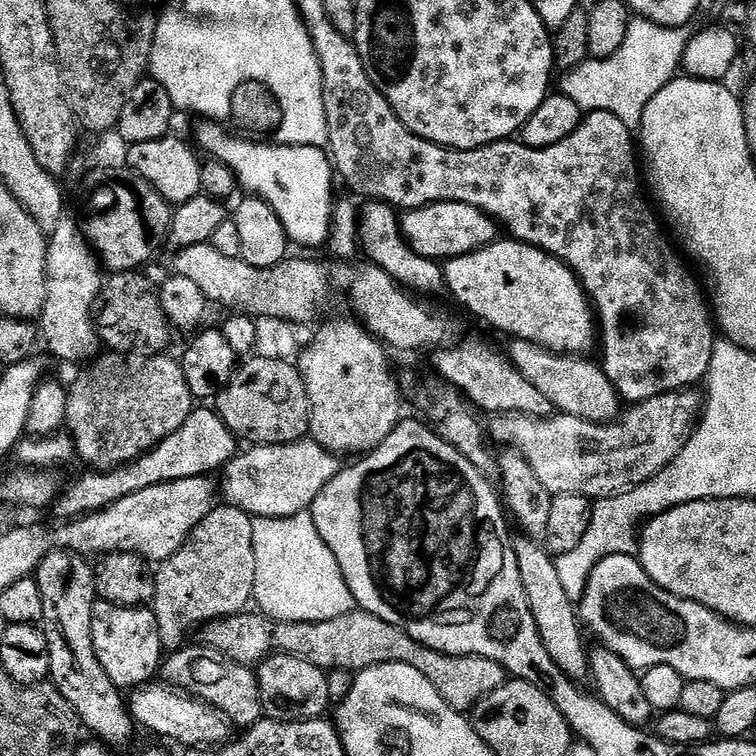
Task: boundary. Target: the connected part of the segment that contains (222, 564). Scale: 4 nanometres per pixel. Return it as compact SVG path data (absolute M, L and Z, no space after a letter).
M224 504L223 506L213 507L210 514L206 514L206 518L202 518L202 522L198 522L198 526L192 533L189 534L186 543L177 550L169 560L163 561L155 569L154 575L156 578L156 593L150 605L153 612L156 614L158 622L158 630L160 631L160 641L164 647L165 653L171 654L180 651L185 647L188 635L195 633L197 630L209 624L212 620L221 620L227 616L235 616L238 612L243 612L253 603L254 600L254 526L252 525L253 517L245 514L242 510L238 510L233 504Z

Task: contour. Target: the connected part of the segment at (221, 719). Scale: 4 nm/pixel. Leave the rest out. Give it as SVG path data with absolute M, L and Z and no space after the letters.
M153 682L135 689L127 697L126 707L139 727L141 724L146 731L153 732L156 736L165 736L166 739L173 740L184 748L197 748L197 750L215 748L228 743L234 736L233 725L217 708L163 682Z

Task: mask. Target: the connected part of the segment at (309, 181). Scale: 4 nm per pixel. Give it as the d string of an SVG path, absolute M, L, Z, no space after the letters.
M220 122L197 123L194 128L195 147L201 153L209 152L207 155L211 159L225 164L236 176L237 185L243 190L245 188L245 193L267 202L274 214L278 214L293 245L323 249L332 229L334 207L334 169L329 153L322 148L290 146L279 142L255 144L255 139L240 134L231 136L224 127Z

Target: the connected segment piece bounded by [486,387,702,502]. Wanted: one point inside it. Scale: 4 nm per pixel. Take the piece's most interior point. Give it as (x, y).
(570, 455)

